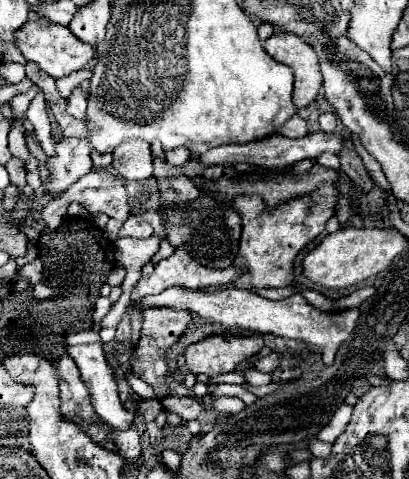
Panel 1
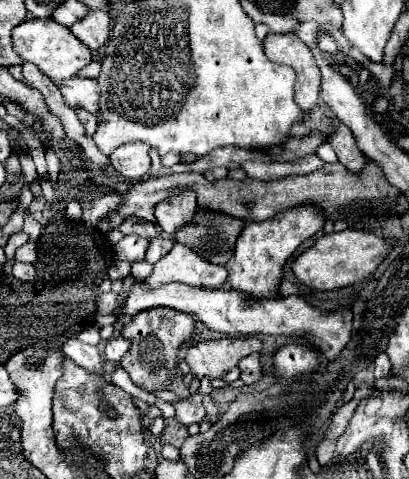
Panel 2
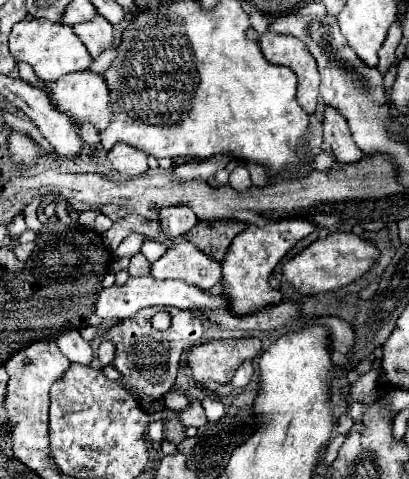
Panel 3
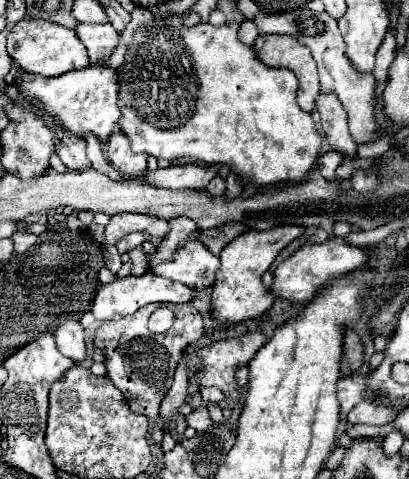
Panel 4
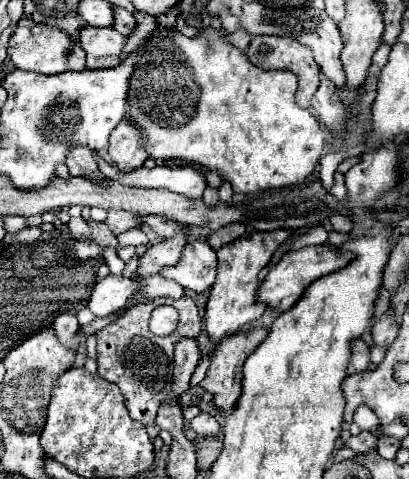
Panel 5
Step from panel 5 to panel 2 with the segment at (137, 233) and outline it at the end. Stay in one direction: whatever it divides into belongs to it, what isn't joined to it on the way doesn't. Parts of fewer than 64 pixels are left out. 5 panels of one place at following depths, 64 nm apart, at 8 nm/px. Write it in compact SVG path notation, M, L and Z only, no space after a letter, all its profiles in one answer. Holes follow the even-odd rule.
M124 236L116 246L114 246L114 254L116 260L126 260L130 264L144 260L146 250L148 250L150 240L142 238L142 236Z

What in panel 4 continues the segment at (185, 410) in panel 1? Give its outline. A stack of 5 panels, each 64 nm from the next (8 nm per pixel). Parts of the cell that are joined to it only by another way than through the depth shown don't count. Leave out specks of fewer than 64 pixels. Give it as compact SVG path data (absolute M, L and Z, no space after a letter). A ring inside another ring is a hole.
M194 408L192 414L186 416L186 424L192 426L196 432L204 432L212 424L212 420L210 420L206 408Z

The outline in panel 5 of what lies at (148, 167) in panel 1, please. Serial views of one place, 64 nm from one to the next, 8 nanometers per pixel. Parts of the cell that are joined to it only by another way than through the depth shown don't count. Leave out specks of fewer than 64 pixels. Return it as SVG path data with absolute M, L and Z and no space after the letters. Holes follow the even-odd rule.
M124 118L110 136L108 156L112 164L122 172L132 172L142 168L142 164L148 158L148 152L140 144L140 130L130 124L128 118Z

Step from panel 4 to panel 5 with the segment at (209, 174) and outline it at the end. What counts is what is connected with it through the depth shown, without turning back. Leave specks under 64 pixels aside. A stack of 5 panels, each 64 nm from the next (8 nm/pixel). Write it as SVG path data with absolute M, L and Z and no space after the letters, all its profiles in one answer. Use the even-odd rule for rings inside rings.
M96 154L96 162L100 164L100 172L114 182L138 188L166 188L170 192L182 194L186 198L198 200L206 188L206 176L192 166L156 166L156 168L140 168L134 172L120 172L112 164L104 162L102 156Z

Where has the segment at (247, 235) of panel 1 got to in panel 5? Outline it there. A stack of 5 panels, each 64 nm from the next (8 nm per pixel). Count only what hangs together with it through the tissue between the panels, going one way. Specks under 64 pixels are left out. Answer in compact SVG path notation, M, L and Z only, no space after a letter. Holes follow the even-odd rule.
M290 230L252 232L218 250L218 276L210 290L210 300L206 306L206 332L212 344L226 338L228 332L236 332L244 324L258 320L264 314L266 304L256 300L256 292L260 288L258 272L270 262L276 248L290 236L292 236Z

